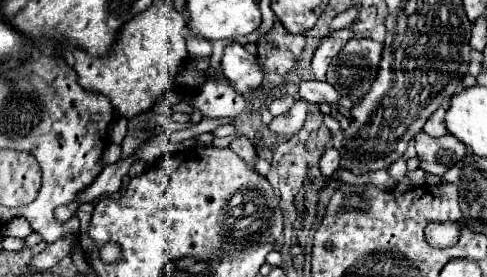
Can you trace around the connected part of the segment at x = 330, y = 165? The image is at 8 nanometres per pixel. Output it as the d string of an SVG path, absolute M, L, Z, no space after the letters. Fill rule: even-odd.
M330 146L324 150L324 156L320 160L320 170L324 172L324 176L330 178L338 168L340 168L340 152Z

